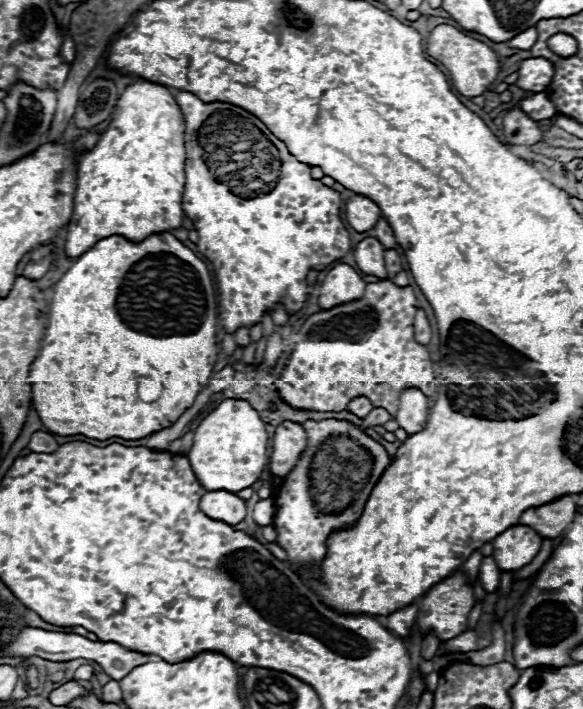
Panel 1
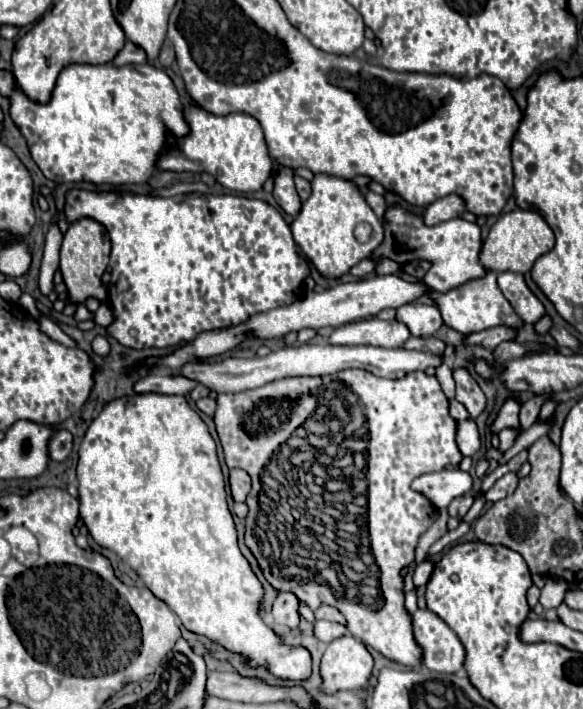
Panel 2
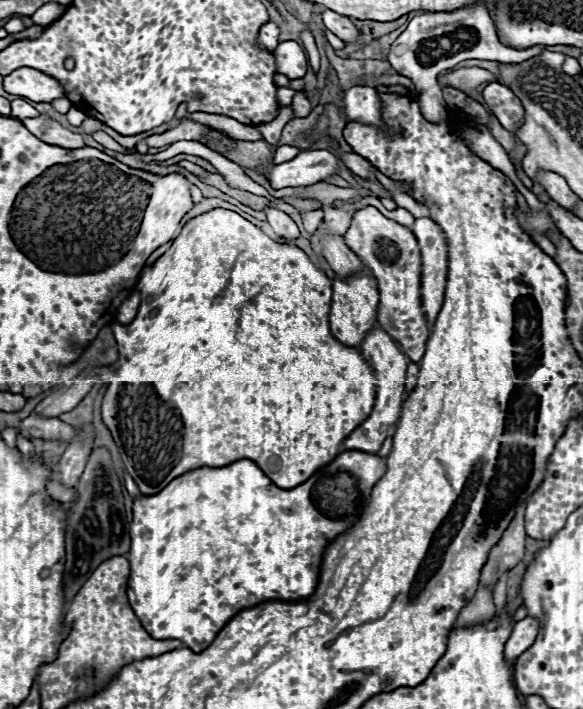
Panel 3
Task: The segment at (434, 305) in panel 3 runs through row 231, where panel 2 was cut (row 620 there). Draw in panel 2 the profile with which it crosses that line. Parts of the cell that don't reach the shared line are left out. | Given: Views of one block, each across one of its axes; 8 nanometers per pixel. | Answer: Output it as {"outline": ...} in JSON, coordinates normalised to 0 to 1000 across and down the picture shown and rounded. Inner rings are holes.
{"outline":[[[714,860],[707,886],[724,914],[724,939],[744,948],[786,948],[796,939],[799,917],[789,900],[748,866],[738,860]]]}

